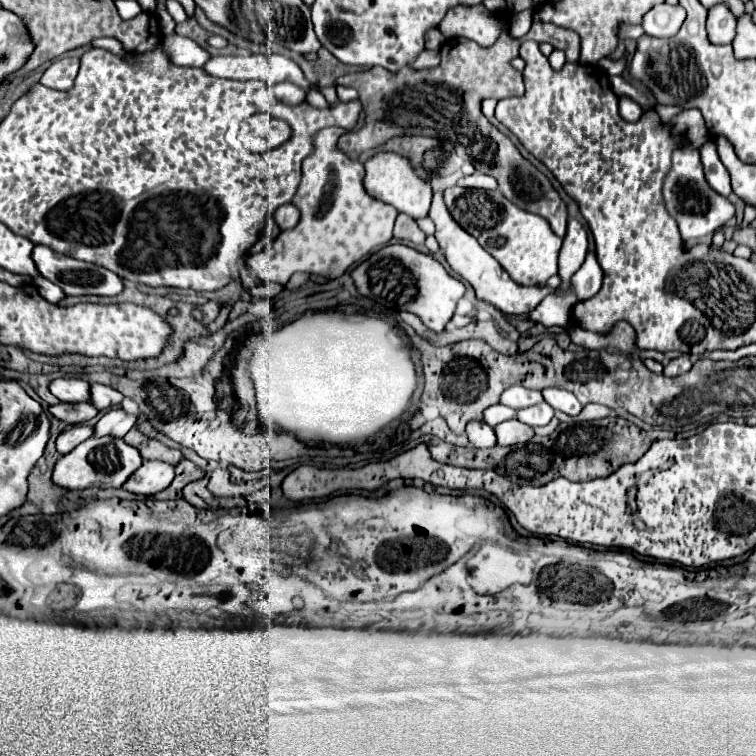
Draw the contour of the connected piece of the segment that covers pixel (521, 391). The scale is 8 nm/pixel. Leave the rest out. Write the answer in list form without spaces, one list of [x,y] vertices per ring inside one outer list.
[[[514,385],[510,389],[506,389],[500,397],[502,405],[508,405],[512,409],[524,409],[524,407],[532,407],[534,403],[542,403],[544,397],[540,391],[532,391],[520,385]]]

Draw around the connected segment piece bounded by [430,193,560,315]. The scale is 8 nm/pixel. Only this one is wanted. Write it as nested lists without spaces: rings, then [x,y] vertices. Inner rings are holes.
[[[434,193],[434,199],[432,199],[432,209],[430,209],[430,219],[434,221],[436,225],[436,239],[440,243],[440,249],[444,251],[446,255],[446,261],[448,265],[462,277],[466,279],[474,291],[476,291],[476,297],[486,301],[486,303],[492,303],[496,309],[500,309],[502,313],[506,315],[524,315],[524,313],[530,313],[546,295],[550,293],[558,293],[560,289],[552,289],[552,287],[546,287],[546,285],[534,285],[534,287],[524,287],[524,285],[518,285],[516,281],[510,279],[510,275],[500,267],[500,263],[488,253],[482,249],[482,245],[470,235],[466,233],[448,213],[444,201],[442,201],[442,193]]]

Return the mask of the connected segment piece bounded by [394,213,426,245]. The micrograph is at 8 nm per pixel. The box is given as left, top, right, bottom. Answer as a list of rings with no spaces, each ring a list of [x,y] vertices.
[[[404,213],[398,215],[398,221],[396,221],[396,227],[394,227],[394,237],[396,239],[406,239],[406,241],[412,241],[412,243],[424,243],[426,235],[424,231],[410,219],[406,217]]]

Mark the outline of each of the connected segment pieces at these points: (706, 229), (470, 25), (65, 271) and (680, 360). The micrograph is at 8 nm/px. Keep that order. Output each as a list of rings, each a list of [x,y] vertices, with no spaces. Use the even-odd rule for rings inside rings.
[[[682,147],[674,153],[674,167],[666,175],[666,183],[664,183],[664,201],[670,215],[674,215],[674,219],[678,221],[680,235],[684,241],[706,237],[718,231],[728,219],[734,217],[734,205],[726,197],[712,191],[710,185],[706,183],[702,173],[700,153],[698,149],[692,147]]]
[[[484,5],[474,7],[454,7],[446,13],[444,21],[438,25],[446,39],[466,37],[482,47],[490,47],[500,35],[502,19],[494,17]]]
[[[36,245],[34,251],[32,251],[32,259],[34,259],[38,271],[48,281],[56,283],[66,295],[106,295],[106,297],[112,297],[112,295],[122,293],[122,289],[124,289],[124,281],[116,273],[108,271],[106,267],[86,263],[86,261],[78,261],[74,257],[56,253],[56,251],[48,249],[46,245]]]
[[[680,355],[680,357],[672,359],[672,361],[664,367],[664,375],[666,375],[666,377],[676,377],[676,375],[686,373],[690,367],[692,367],[690,357],[688,357],[688,355]]]

